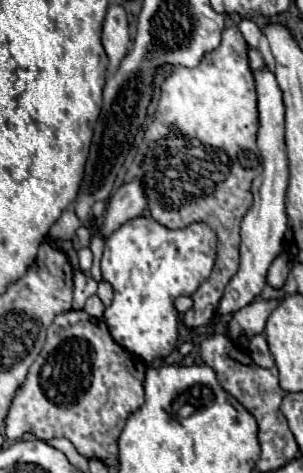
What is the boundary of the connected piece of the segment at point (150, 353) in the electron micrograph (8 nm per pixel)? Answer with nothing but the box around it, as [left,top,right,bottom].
[101,215,217,363]

